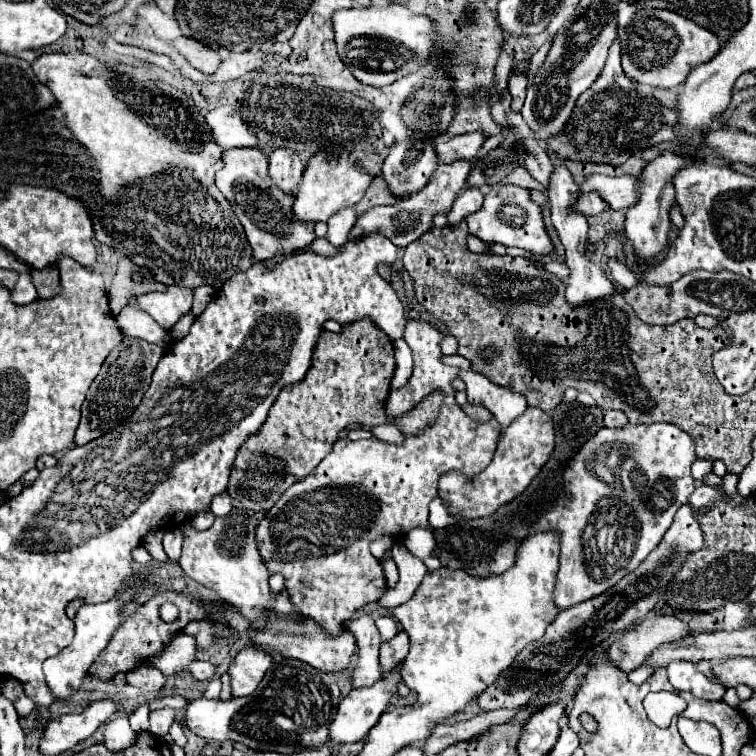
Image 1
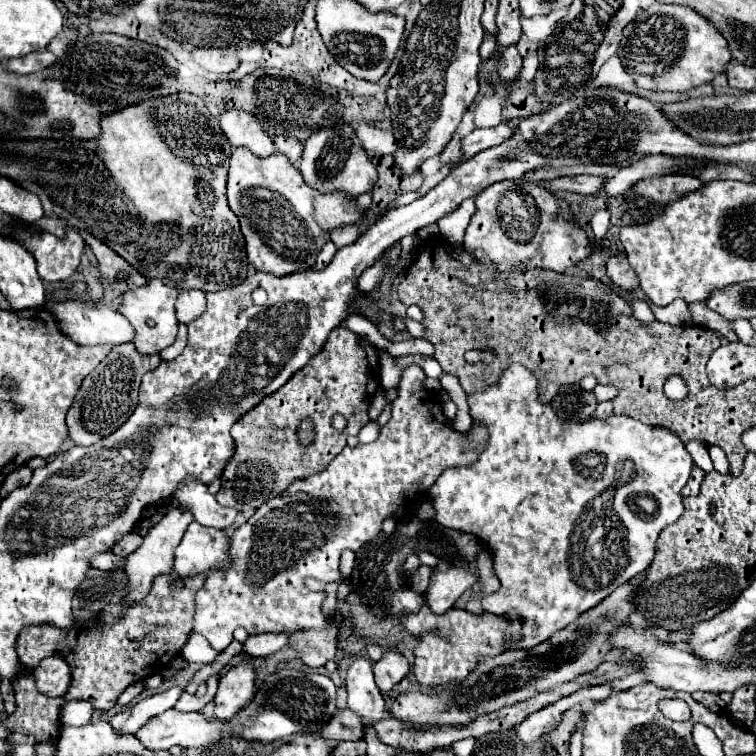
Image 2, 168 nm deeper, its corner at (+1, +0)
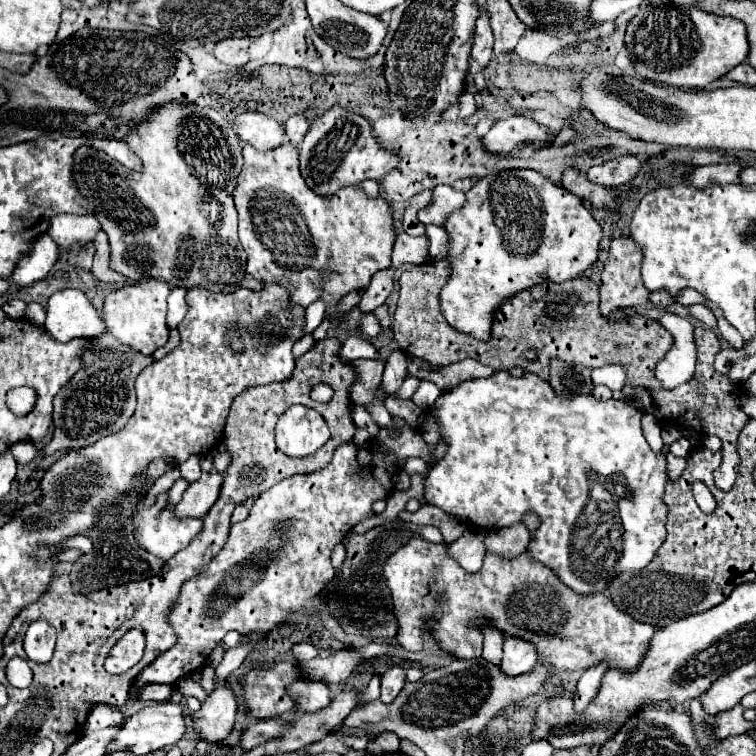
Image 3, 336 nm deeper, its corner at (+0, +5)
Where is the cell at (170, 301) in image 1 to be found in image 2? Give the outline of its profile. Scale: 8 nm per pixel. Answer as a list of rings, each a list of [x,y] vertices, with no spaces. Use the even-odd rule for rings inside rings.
[[[158,278],[148,280],[146,286],[130,288],[122,294],[122,304],[118,306],[118,312],[132,324],[132,328],[136,332],[132,342],[140,354],[146,354],[146,356],[158,354],[160,350],[174,344],[176,332],[178,332],[178,320],[176,320],[176,310],[174,310],[176,296],[178,296],[178,290],[166,286]],[[148,322],[152,322],[152,324],[148,324]]]

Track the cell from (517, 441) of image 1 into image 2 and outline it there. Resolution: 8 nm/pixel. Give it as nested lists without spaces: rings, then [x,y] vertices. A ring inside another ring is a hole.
[[[512,364],[508,370],[502,372],[502,376],[498,378],[496,384],[492,384],[488,390],[484,392],[474,392],[468,394],[468,406],[470,406],[470,416],[476,424],[482,424],[488,430],[488,440],[486,446],[482,448],[482,452],[478,454],[478,458],[468,464],[468,466],[454,466],[454,468],[446,468],[440,478],[432,484],[432,488],[428,490],[428,498],[432,502],[432,508],[436,512],[436,522],[446,526],[446,528],[458,528],[462,532],[474,534],[476,538],[480,538],[494,554],[494,570],[502,582],[502,588],[490,596],[482,598],[482,608],[484,612],[496,614],[496,616],[504,616],[508,618],[510,612],[516,614],[516,618],[522,624],[520,630],[520,640],[518,642],[508,642],[508,650],[532,650],[536,644],[542,644],[546,640],[550,640],[548,636],[552,636],[554,632],[566,628],[572,620],[576,620],[582,612],[588,612],[590,608],[598,606],[606,596],[610,596],[620,584],[632,580],[634,576],[638,576],[640,572],[644,572],[652,560],[654,560],[654,546],[658,540],[658,534],[662,532],[662,528],[666,528],[668,524],[676,522],[684,508],[682,508],[682,496],[680,490],[684,488],[684,484],[690,478],[690,470],[692,470],[692,458],[688,454],[688,450],[684,448],[684,442],[668,432],[666,428],[660,426],[646,426],[630,416],[618,416],[612,414],[608,418],[590,418],[584,422],[564,422],[560,420],[550,404],[540,402],[538,398],[538,380],[534,378],[534,374],[520,366],[520,364]],[[588,452],[592,456],[592,472],[588,476]]]

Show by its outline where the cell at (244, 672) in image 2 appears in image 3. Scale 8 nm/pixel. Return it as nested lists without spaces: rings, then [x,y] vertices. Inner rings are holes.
[[[217,687],[195,713],[195,729],[199,739],[223,741],[235,723],[237,697],[231,687]]]

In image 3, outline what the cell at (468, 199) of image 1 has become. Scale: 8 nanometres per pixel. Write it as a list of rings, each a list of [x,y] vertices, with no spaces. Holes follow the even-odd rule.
[[[439,185],[433,189],[433,205],[429,209],[423,207],[419,211],[419,221],[425,225],[433,223],[441,227],[447,221],[447,217],[453,211],[459,211],[463,205],[465,205],[465,193],[455,191],[447,185]]]

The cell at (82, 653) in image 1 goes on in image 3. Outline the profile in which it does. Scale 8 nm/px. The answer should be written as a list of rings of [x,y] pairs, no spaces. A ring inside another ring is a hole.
[[[211,453],[201,455],[201,469],[203,475],[195,483],[191,483],[183,499],[175,505],[175,515],[177,519],[187,519],[187,517],[205,517],[211,505],[219,497],[219,489],[223,483],[223,473],[217,473],[213,463],[211,463]]]

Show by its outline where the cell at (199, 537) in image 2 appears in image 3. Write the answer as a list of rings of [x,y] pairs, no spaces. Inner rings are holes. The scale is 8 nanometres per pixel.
[[[159,495],[157,503],[151,509],[141,513],[141,519],[135,529],[135,537],[143,549],[147,549],[149,553],[167,561],[177,551],[189,547],[189,543],[201,533],[201,525],[203,525],[203,519],[175,519],[171,509],[163,509],[163,495]]]

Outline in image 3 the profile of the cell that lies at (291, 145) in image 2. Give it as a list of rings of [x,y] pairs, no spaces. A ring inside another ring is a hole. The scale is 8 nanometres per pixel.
[[[293,115],[285,123],[285,137],[297,147],[301,143],[301,139],[305,137],[307,129],[309,129],[309,123],[305,121],[305,117],[303,115]]]

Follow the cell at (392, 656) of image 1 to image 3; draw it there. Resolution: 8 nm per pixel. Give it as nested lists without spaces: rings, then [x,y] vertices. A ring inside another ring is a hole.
[[[391,665],[381,675],[381,701],[391,703],[395,695],[403,689],[403,685],[405,685],[405,669],[401,665]]]

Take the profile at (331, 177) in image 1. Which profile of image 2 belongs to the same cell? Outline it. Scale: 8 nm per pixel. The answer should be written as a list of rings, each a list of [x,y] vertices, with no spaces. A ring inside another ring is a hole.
[[[348,124],[324,128],[324,130],[312,134],[304,144],[304,152],[302,152],[298,168],[304,176],[304,182],[310,188],[316,188],[318,192],[346,190],[352,196],[360,196],[360,194],[368,192],[378,180],[376,166],[368,160],[358,136],[354,134],[352,126],[348,126]]]

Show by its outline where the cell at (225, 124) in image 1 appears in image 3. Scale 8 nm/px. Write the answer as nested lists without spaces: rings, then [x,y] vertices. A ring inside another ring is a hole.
[[[241,113],[235,119],[235,131],[243,143],[253,145],[257,151],[269,151],[285,141],[283,127],[265,113]]]

